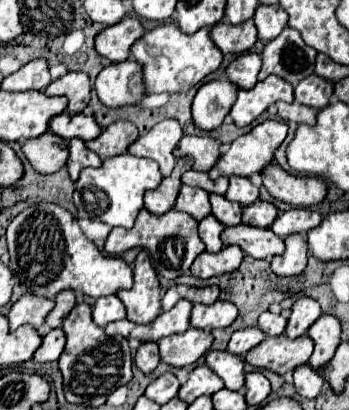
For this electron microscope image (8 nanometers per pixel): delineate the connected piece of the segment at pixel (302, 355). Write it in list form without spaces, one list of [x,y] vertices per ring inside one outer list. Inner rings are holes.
[[[285,333],[277,337],[267,337],[253,351],[245,355],[245,361],[259,369],[271,369],[279,375],[293,371],[309,361],[313,353],[313,341],[309,335],[301,335],[301,339],[289,339]]]

